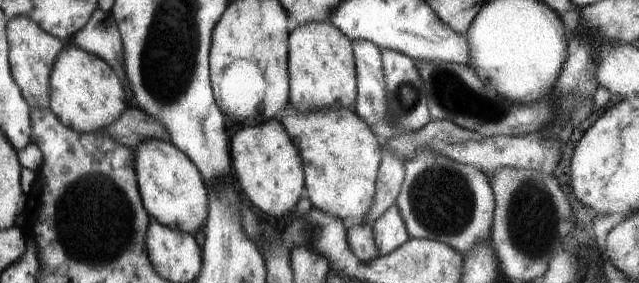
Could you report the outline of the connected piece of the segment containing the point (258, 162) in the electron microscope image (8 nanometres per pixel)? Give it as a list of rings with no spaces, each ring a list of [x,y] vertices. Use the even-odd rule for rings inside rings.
[[[280,117],[249,127],[242,127],[230,139],[230,155],[240,189],[264,213],[281,217],[297,205],[305,187],[302,159],[290,137],[280,125]]]

